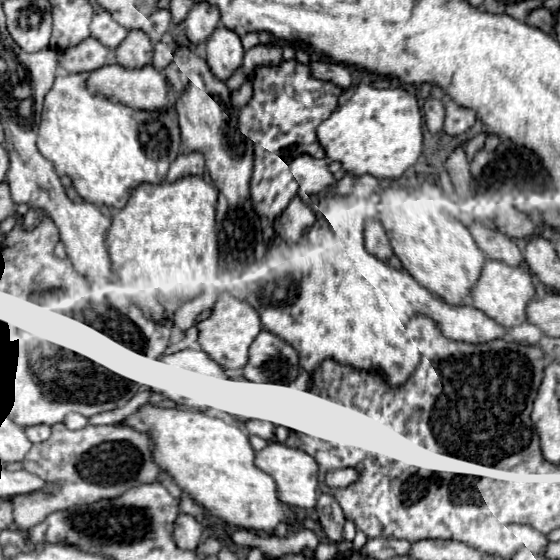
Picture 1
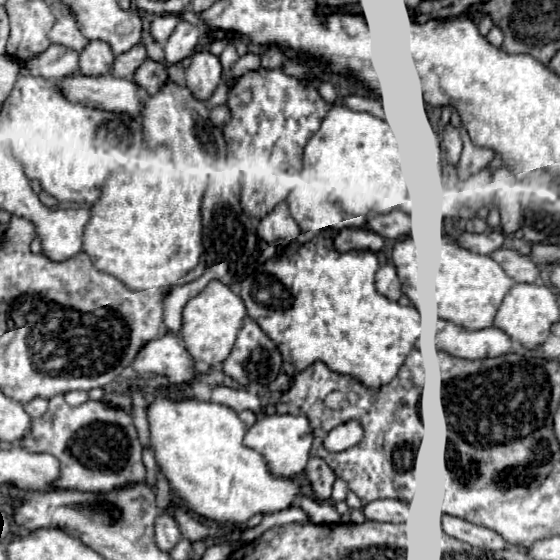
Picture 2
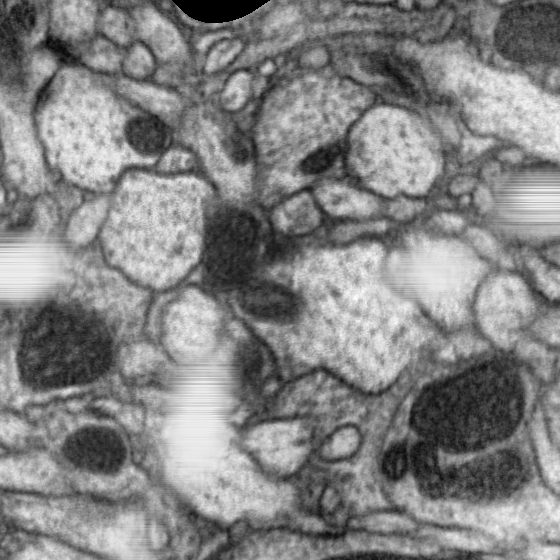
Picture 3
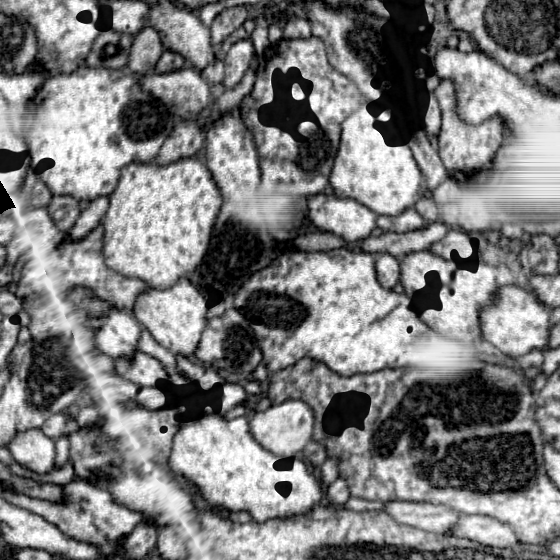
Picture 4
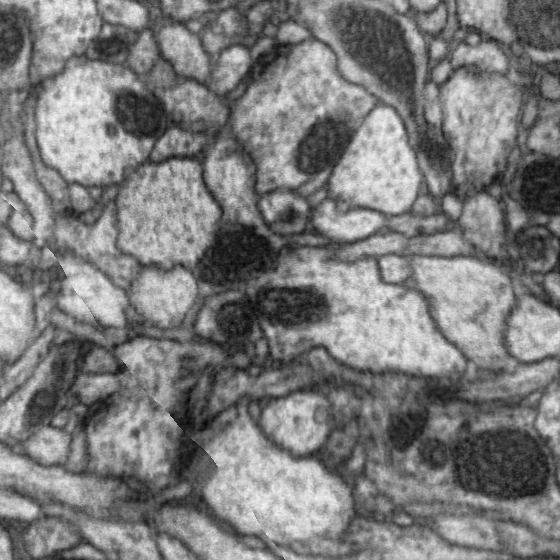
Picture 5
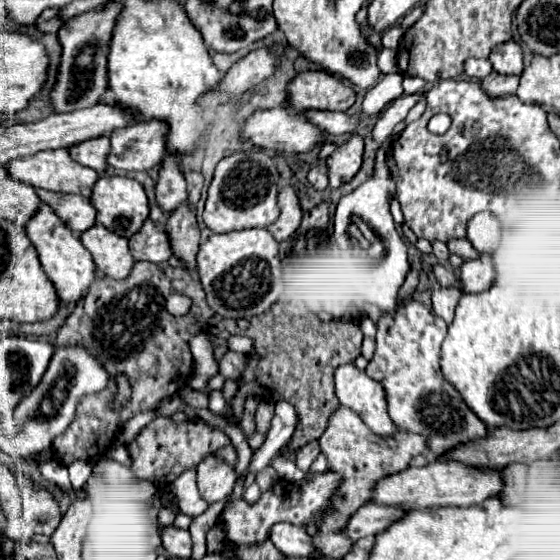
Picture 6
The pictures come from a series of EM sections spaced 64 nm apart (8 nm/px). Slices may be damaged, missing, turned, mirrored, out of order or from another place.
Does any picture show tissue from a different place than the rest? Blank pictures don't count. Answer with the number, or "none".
6

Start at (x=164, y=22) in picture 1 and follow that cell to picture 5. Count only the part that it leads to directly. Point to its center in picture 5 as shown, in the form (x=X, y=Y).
(x=162, y=75)

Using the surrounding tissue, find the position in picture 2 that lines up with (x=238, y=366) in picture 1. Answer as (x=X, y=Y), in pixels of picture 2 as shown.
(x=223, y=363)

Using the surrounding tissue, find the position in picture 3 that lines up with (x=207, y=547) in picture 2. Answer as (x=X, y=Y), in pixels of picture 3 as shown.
(x=197, y=545)

